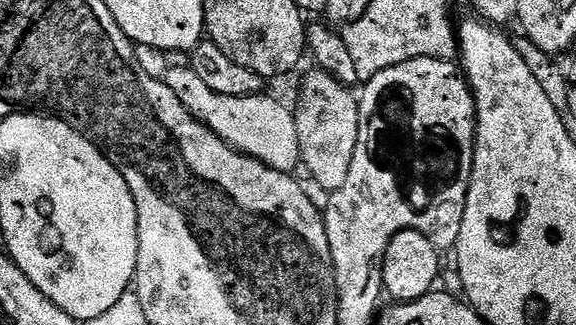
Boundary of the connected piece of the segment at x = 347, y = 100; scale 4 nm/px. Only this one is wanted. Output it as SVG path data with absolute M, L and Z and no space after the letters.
M314 70L301 88L301 105L295 108L297 141L301 147L300 163L305 164L313 180L325 191L332 194L347 178L351 170L351 158L357 145L359 114L358 97L348 87L339 83L329 72Z

